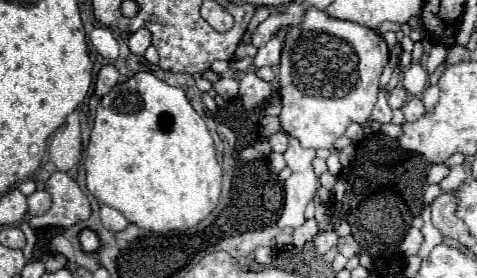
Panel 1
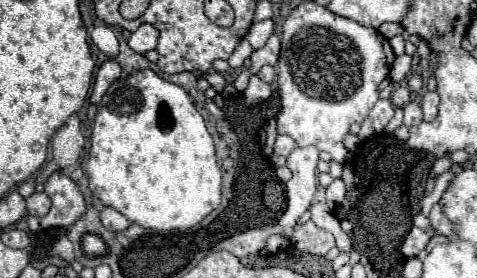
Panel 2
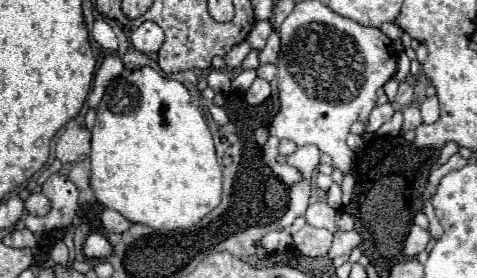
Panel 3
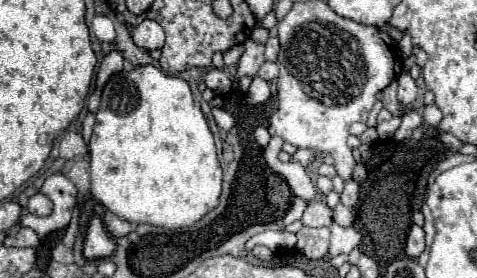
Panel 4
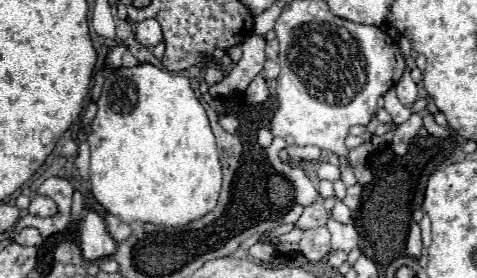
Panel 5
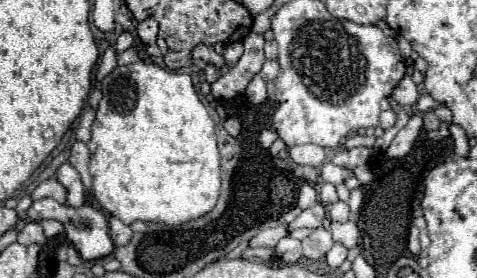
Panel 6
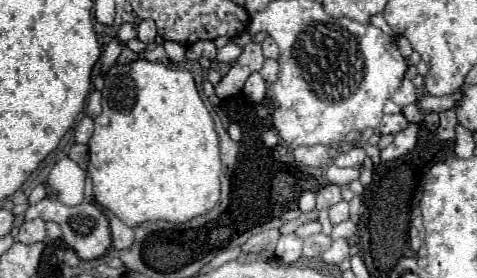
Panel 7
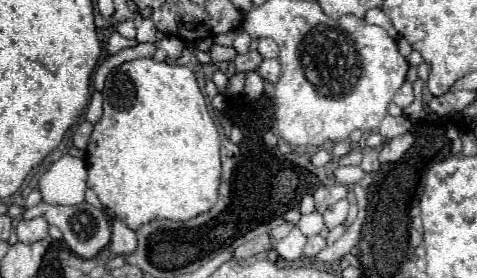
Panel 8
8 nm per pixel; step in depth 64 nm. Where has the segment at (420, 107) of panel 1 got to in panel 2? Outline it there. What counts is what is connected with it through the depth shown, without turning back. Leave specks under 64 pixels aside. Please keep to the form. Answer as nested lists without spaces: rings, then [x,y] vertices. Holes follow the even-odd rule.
[[[410,102],[404,106],[404,126],[416,126],[422,122],[422,108],[418,102]]]

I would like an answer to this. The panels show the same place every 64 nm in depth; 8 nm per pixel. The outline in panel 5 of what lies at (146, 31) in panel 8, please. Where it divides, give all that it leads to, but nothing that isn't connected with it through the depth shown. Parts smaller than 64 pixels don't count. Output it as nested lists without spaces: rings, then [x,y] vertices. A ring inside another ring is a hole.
[[[148,18],[136,26],[136,40],[142,46],[156,46],[162,42],[162,28],[154,18]]]

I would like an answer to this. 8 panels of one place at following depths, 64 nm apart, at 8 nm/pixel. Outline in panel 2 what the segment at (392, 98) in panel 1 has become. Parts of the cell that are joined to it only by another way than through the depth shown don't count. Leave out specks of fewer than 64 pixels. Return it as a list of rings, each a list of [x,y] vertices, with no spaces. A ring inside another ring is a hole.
[[[400,84],[400,86],[396,86],[394,88],[394,92],[392,92],[392,104],[394,106],[406,106],[410,100],[412,100],[412,94],[410,94],[410,88],[406,86],[406,84]]]

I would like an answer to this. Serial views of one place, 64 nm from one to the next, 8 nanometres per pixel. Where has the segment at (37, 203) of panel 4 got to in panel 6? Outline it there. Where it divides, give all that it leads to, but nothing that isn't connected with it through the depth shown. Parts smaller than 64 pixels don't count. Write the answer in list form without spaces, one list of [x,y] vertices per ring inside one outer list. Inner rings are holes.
[[[42,198],[42,200],[32,202],[32,206],[28,208],[26,214],[32,220],[48,220],[48,218],[52,218],[52,220],[62,222],[66,238],[80,252],[82,260],[100,260],[100,258],[108,256],[114,250],[114,244],[112,244],[112,238],[110,238],[110,232],[108,232],[108,218],[98,208],[94,208],[90,204],[82,204],[80,208],[72,208],[72,206],[60,204],[60,202],[52,200],[52,198]]]

